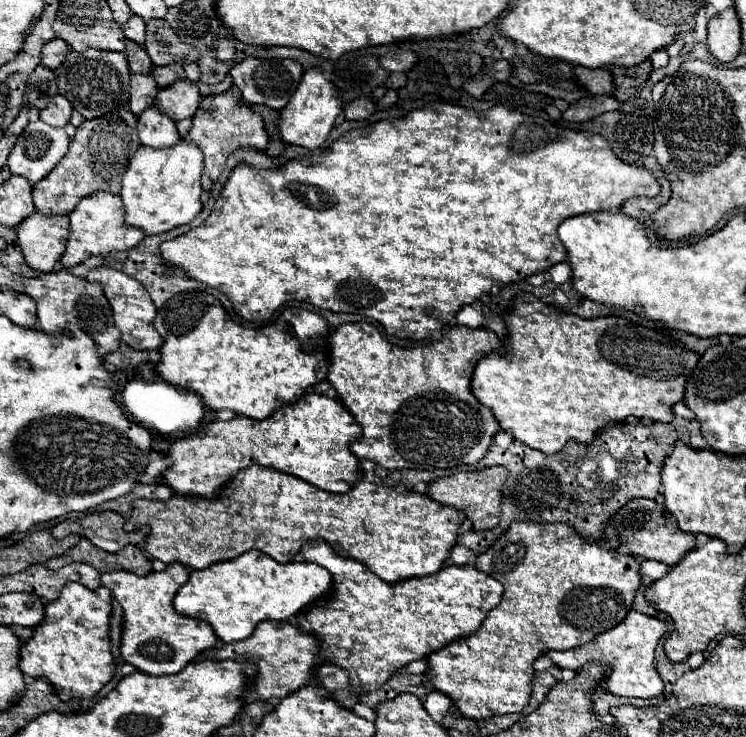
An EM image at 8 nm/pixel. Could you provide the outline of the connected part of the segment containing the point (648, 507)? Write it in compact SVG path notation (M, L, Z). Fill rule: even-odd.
M636 499L630 501L626 507L622 507L608 523L604 533L604 543L610 547L622 547L634 557L642 559L654 559L666 565L676 565L682 561L682 557L696 547L696 535L684 533L678 529L674 517L664 509L664 505L650 501L650 499Z

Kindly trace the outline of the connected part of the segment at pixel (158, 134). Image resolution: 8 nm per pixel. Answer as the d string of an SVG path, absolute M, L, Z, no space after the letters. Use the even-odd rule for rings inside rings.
M156 107L146 109L138 117L138 135L142 145L154 147L154 149L172 147L180 139L174 121L168 119L164 113L160 113Z

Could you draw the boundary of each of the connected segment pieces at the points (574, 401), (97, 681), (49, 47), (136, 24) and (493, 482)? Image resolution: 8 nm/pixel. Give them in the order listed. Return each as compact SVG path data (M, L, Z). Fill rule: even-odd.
M520 295L514 307L506 313L508 325L508 355L486 355L474 371L472 393L482 405L490 407L500 423L500 429L512 433L518 441L544 453L558 453L568 441L592 443L596 435L610 423L624 421L626 417L652 419L670 423L674 419L672 405L684 399L686 381L696 369L700 355L676 341L660 323L630 321L624 317L596 317L582 319L572 313L562 313L544 307L534 295Z
M68 583L60 597L46 605L46 619L34 629L34 637L24 643L20 653L20 671L46 679L62 701L92 699L116 673L110 647L108 619L112 605L104 603L94 591L80 583Z
M52 39L42 47L42 65L48 69L58 69L68 53L68 45L64 45L64 41L60 39Z
M130 17L128 23L122 27L126 39L138 43L138 45L144 45L144 21L140 21L138 17Z
M490 467L482 471L460 471L456 475L448 475L442 479L436 479L428 485L426 495L432 497L434 501L440 501L446 507L452 507L456 511L462 511L466 519L472 521L474 531L482 529L492 529L500 521L500 501L502 501L502 485L506 481L508 469L504 467Z

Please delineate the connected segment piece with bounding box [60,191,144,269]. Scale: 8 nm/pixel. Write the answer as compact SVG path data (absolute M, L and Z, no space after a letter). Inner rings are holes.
M100 191L90 197L84 197L68 217L70 217L70 235L66 241L66 251L60 257L60 263L66 269L86 261L92 255L106 255L112 251L132 249L144 239L144 233L140 229L124 225L124 207L120 195Z

